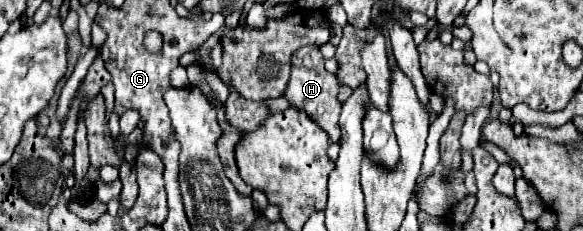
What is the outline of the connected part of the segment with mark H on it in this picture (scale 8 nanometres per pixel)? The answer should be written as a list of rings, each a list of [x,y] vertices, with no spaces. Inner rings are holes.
[[[304,46],[304,48],[296,50],[292,56],[292,76],[290,76],[290,84],[284,92],[284,98],[288,98],[294,108],[304,110],[322,130],[326,130],[330,136],[330,142],[338,142],[340,140],[338,118],[340,118],[342,106],[340,106],[336,94],[338,94],[340,86],[342,84],[338,82],[338,78],[334,74],[326,72],[320,50],[316,46]]]

